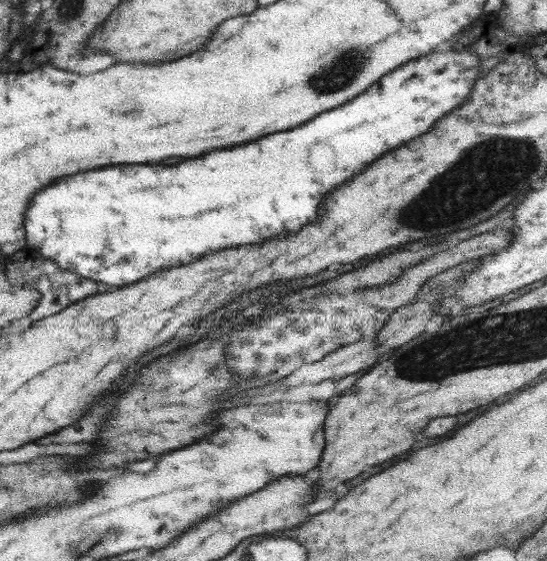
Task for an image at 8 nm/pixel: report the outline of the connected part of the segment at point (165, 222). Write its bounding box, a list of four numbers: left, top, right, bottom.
[23,50,477,289]

